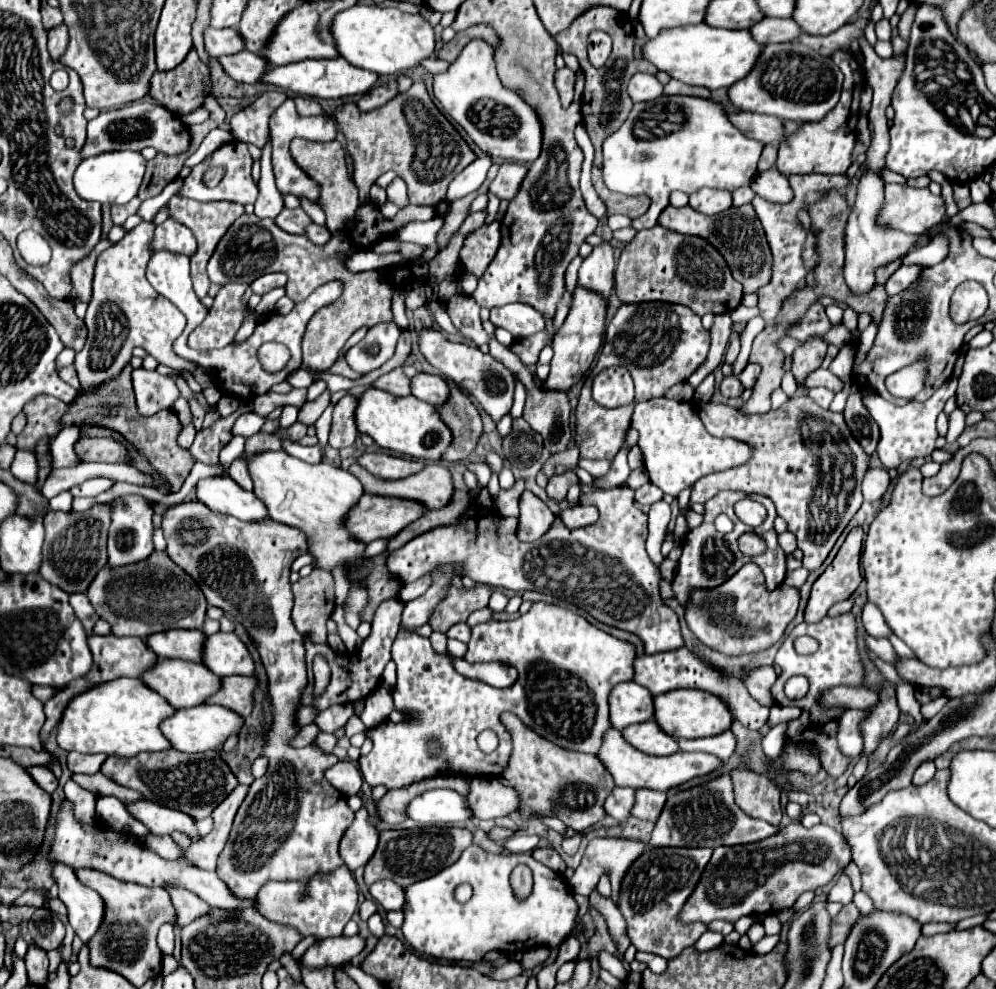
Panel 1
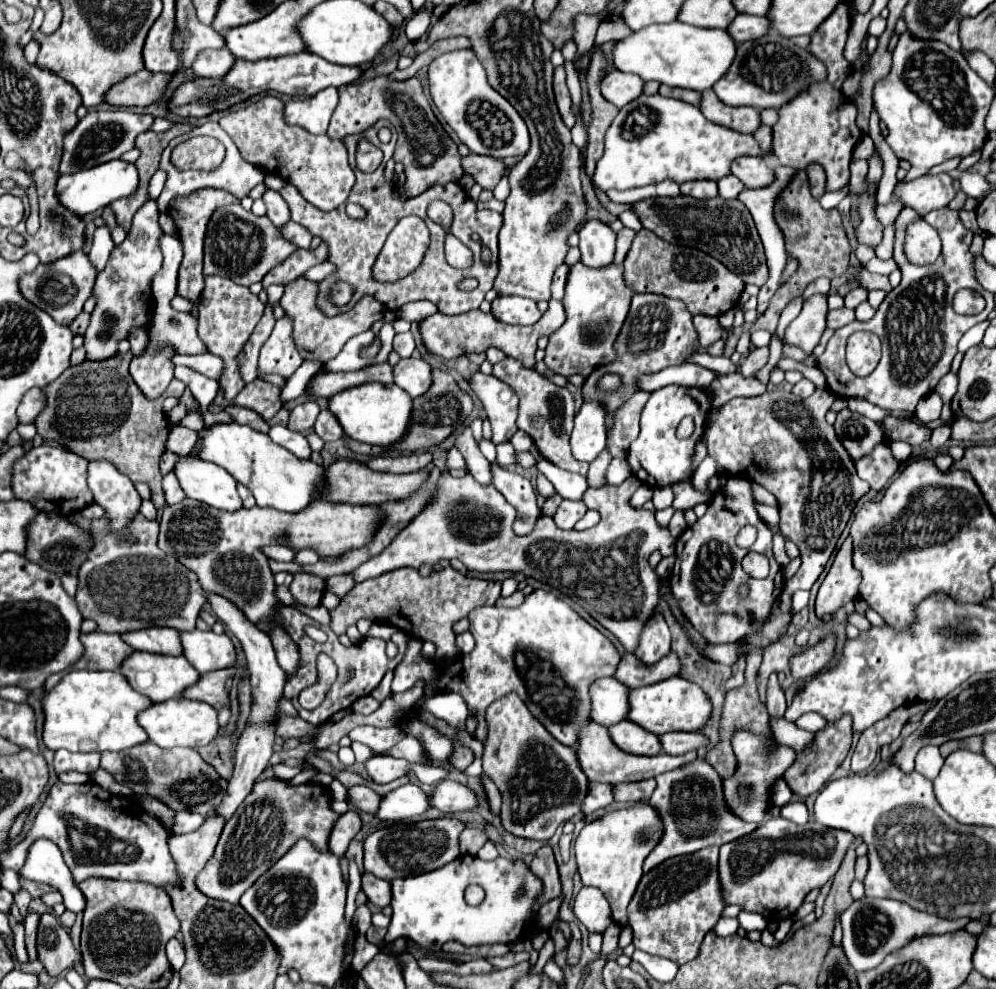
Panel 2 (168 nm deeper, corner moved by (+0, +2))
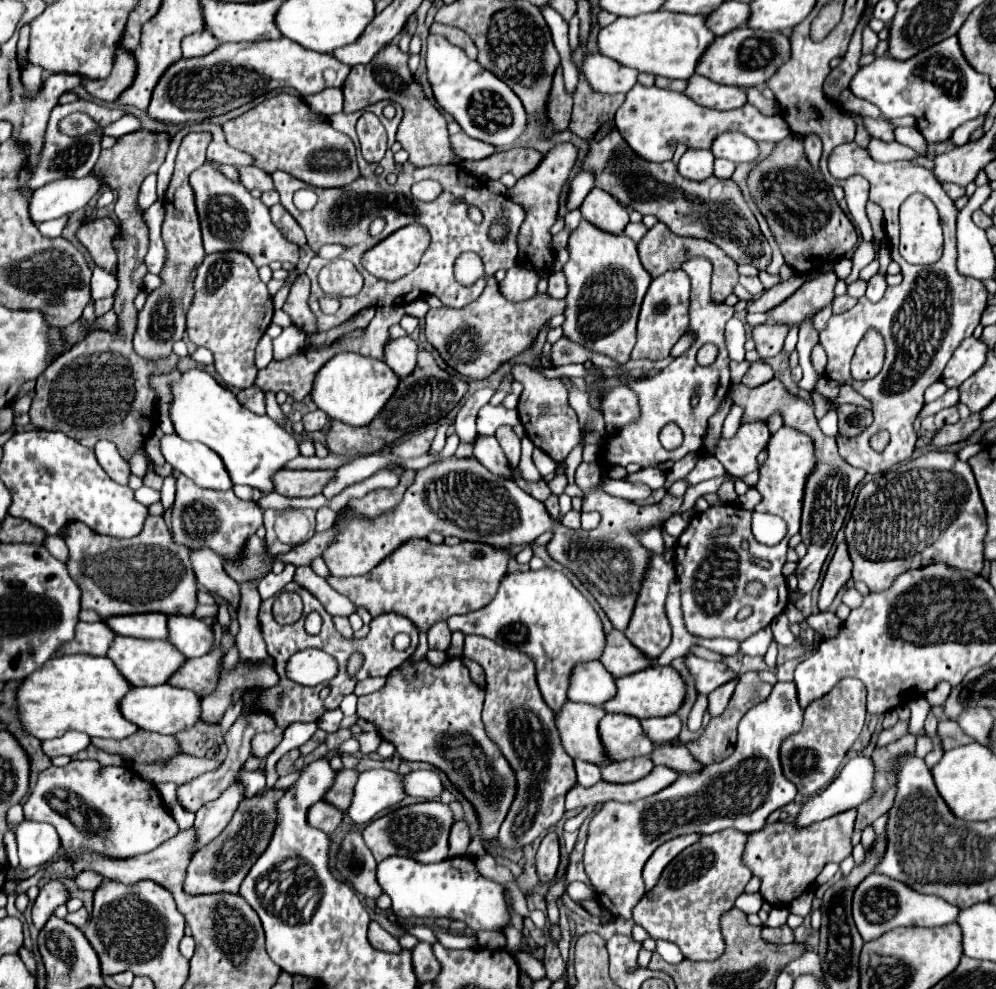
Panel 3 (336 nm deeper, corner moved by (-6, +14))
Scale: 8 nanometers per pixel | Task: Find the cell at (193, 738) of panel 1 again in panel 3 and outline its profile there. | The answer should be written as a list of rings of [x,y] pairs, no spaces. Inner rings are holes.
[[[170,684],[152,686],[152,688],[132,688],[120,700],[120,714],[136,724],[140,730],[158,732],[158,734],[176,734],[184,728],[192,728],[200,720],[200,696],[188,690],[174,688]]]

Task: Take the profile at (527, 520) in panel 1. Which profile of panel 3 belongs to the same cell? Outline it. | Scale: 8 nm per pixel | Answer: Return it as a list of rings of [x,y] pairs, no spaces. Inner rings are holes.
[[[478,434],[476,436],[476,444],[472,444],[472,446],[474,446],[474,456],[490,472],[494,472],[494,474],[498,474],[502,478],[512,480],[514,472],[510,470],[508,460],[506,460],[506,456],[504,456],[504,452],[502,452],[502,448],[500,448],[500,444],[498,444],[498,440],[494,436],[480,436]]]

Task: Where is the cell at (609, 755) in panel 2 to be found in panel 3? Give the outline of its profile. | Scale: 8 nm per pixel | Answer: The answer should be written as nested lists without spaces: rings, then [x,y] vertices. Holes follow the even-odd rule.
[[[564,702],[564,708],[556,714],[556,728],[560,732],[560,742],[564,750],[574,760],[594,762],[604,766],[608,762],[600,736],[598,720],[604,716],[600,706],[582,702]]]

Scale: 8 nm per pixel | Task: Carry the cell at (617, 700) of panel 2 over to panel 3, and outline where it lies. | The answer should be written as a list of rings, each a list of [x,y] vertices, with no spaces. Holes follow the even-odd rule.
[[[592,660],[588,664],[578,664],[576,668],[572,668],[568,700],[602,706],[606,700],[614,696],[614,692],[614,676],[610,676],[610,672],[604,670],[602,664]]]

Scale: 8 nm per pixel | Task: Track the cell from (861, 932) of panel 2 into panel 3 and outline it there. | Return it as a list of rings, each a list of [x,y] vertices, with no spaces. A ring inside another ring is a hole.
[[[870,874],[854,892],[852,912],[854,912],[854,922],[860,936],[864,938],[864,942],[868,942],[898,926],[924,926],[924,928],[946,926],[956,920],[960,908],[948,904],[940,896],[920,894],[908,888],[908,884],[904,882],[890,880],[888,876],[880,876],[880,874]]]

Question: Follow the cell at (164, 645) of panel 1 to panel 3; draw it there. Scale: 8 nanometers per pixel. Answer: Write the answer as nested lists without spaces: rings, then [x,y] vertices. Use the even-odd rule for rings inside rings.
[[[132,614],[132,616],[112,616],[112,620],[104,620],[114,634],[132,636],[132,638],[150,638],[150,640],[166,640],[166,614]]]

